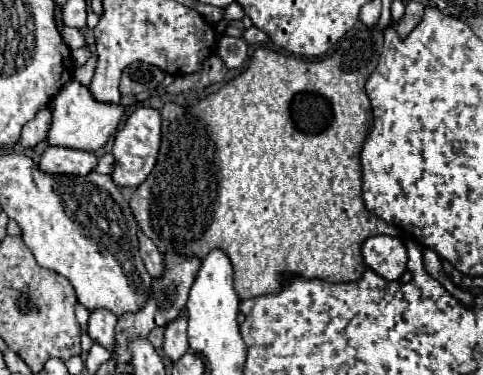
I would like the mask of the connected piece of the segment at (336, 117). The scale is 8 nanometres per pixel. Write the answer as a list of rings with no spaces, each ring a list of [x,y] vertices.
[[[375,25],[369,29],[355,31],[347,37],[342,37],[335,44],[331,54],[325,59],[301,59],[293,55],[281,55],[269,47],[257,47],[247,69],[233,77],[229,83],[225,83],[219,91],[207,95],[203,101],[191,107],[181,107],[177,103],[165,103],[161,109],[163,117],[163,139],[161,139],[161,151],[157,165],[153,173],[147,177],[145,183],[141,183],[131,199],[131,211],[137,219],[139,229],[159,247],[159,251],[175,251],[183,255],[195,255],[203,259],[211,249],[219,247],[223,249],[235,269],[235,291],[241,299],[259,297],[265,293],[275,293],[283,285],[283,273],[297,273],[307,279],[323,279],[331,283],[347,283],[357,281],[365,273],[367,265],[361,255],[361,245],[367,237],[387,233],[387,235],[399,235],[399,231],[385,223],[383,219],[375,217],[367,211],[363,197],[361,197],[361,149],[365,143],[365,137],[371,129],[371,103],[365,93],[365,81],[377,67],[377,57],[381,53],[383,45],[383,31]]]

